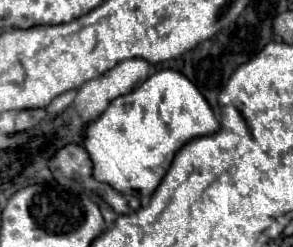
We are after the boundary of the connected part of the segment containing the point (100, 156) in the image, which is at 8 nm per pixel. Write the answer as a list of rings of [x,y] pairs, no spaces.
[[[158,70],[136,90],[118,96],[86,128],[84,148],[94,164],[94,178],[122,194],[152,194],[174,154],[192,138],[214,134],[220,128],[200,90],[176,70]]]

